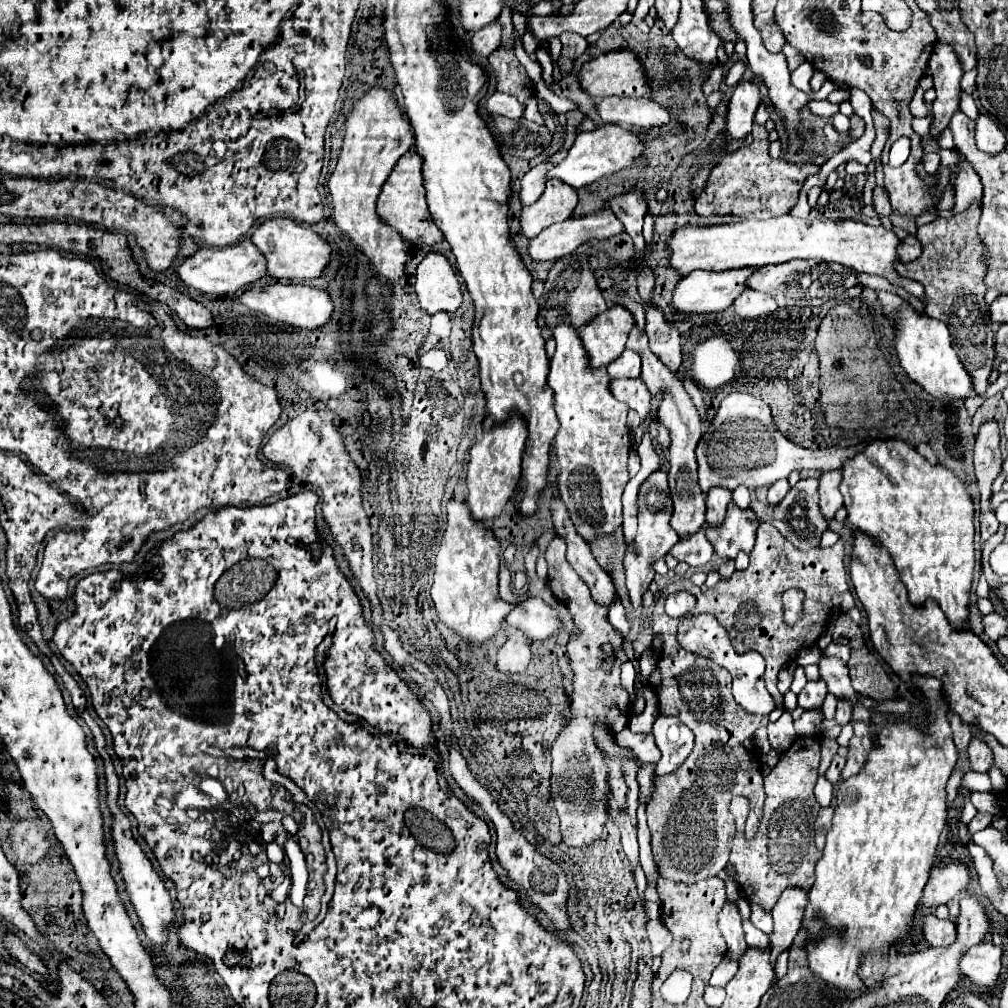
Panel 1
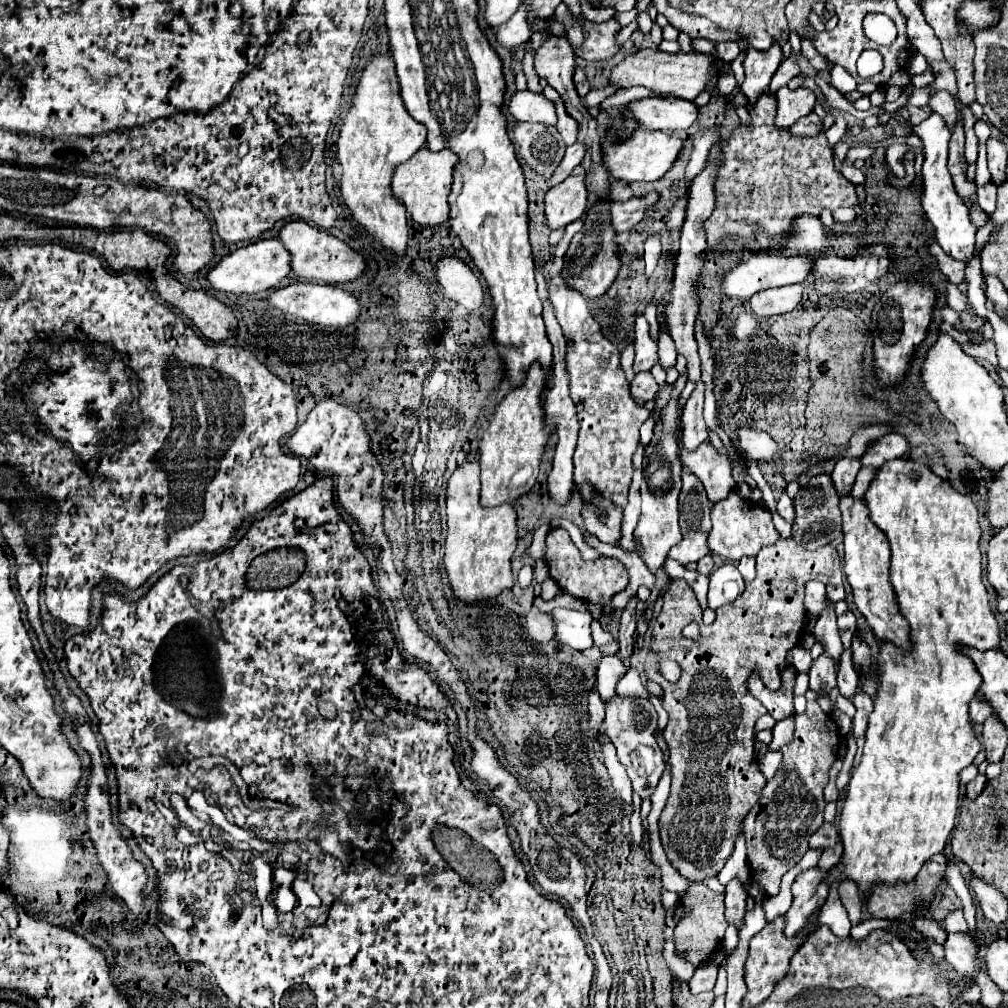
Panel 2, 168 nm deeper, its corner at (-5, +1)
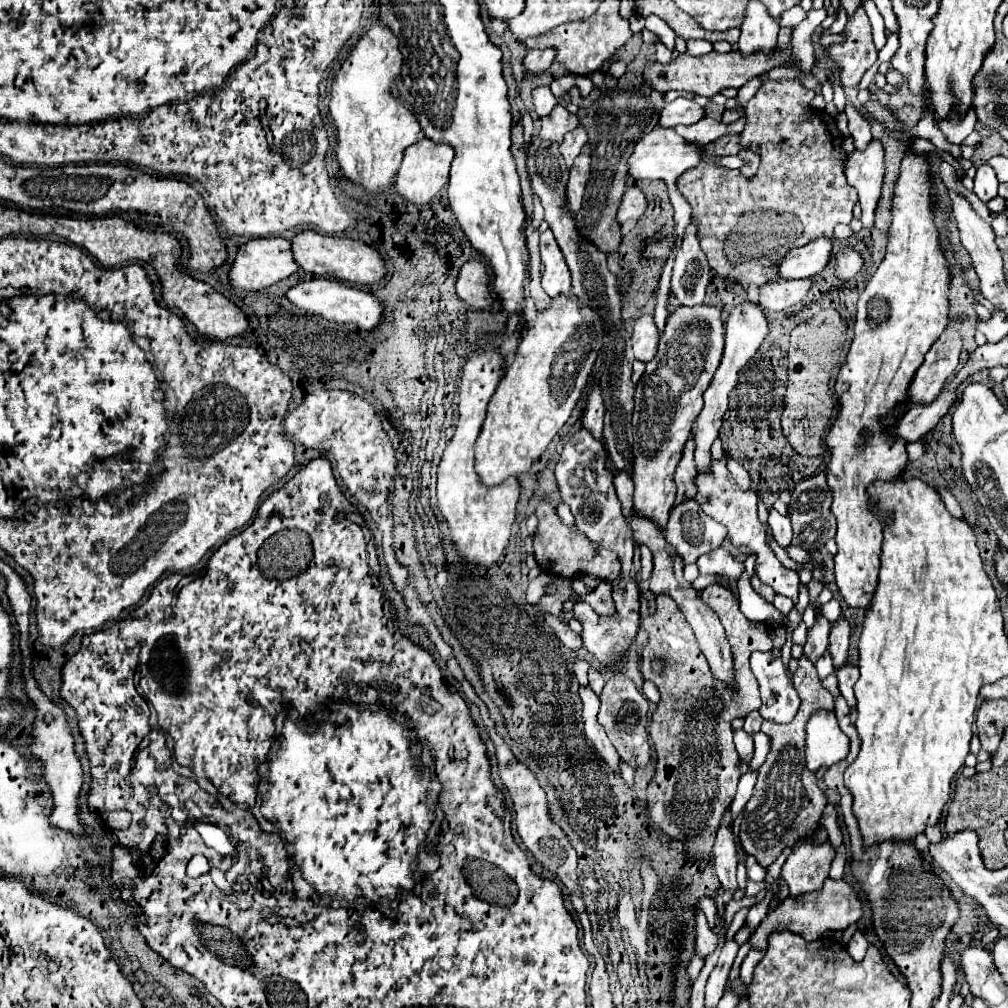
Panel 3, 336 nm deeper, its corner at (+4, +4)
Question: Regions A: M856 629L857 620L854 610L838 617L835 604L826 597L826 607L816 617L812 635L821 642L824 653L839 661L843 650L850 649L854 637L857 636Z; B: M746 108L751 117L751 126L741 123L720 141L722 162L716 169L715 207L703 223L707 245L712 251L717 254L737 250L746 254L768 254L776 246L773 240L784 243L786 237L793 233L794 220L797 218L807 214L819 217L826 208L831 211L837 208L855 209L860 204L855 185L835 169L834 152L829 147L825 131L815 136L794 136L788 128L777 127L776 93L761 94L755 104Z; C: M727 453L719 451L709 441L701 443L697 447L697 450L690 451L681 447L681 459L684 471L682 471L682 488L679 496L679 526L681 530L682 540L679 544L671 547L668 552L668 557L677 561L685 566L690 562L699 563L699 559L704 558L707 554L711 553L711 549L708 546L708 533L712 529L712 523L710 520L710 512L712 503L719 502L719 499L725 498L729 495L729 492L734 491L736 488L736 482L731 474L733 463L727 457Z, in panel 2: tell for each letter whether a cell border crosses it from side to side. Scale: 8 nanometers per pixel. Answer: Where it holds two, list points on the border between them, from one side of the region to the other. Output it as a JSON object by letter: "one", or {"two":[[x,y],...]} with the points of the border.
{"A":{"two":[[838,617],[835,620],[841,645],[844,648]]},"B":"one","C":{"two":[[685,470],[689,470],[702,483],[706,496],[712,502]]}}

